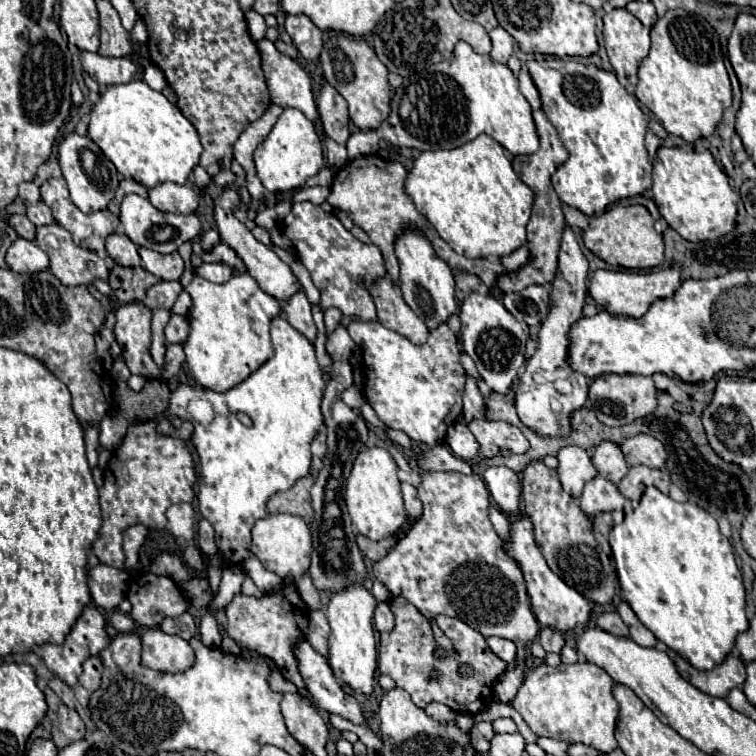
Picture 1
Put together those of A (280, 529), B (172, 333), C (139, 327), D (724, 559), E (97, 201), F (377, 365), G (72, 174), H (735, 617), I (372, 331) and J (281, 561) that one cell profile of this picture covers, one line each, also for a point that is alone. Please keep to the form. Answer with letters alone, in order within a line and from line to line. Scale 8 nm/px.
A J
B
C
D H
E G
F I

